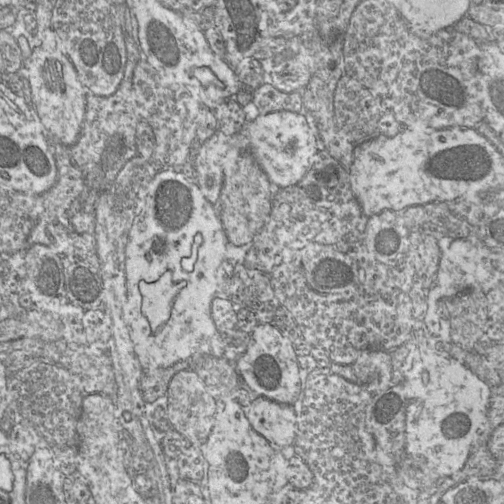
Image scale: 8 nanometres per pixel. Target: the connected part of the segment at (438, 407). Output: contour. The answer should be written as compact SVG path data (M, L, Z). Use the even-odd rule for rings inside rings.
M428 329L415 330L407 342L390 352L392 367L399 369L400 383L404 387L405 451L418 462L418 467L427 467L440 477L450 476L465 464L476 444L487 444L492 431L488 420L491 387L465 364L454 359L446 352L439 352L428 342Z

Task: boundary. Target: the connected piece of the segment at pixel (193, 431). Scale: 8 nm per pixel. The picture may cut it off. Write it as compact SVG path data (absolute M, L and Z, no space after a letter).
M183 370L173 376L167 391L167 415L174 430L187 438L193 446L201 447L211 433L215 414L216 401L194 371Z

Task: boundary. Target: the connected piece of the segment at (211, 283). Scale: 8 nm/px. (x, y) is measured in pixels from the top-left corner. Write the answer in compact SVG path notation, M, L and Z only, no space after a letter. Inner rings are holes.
M164 168L158 171L154 178L140 189L136 199L134 219L128 230L125 248L127 298L123 308L123 318L133 344L134 352L144 372L149 370L163 370L175 363L187 360L193 355L223 357L224 340L212 320L211 304L217 296L217 270L220 264L226 259L226 246L228 243L217 207L205 198L196 181L191 181L179 170Z

